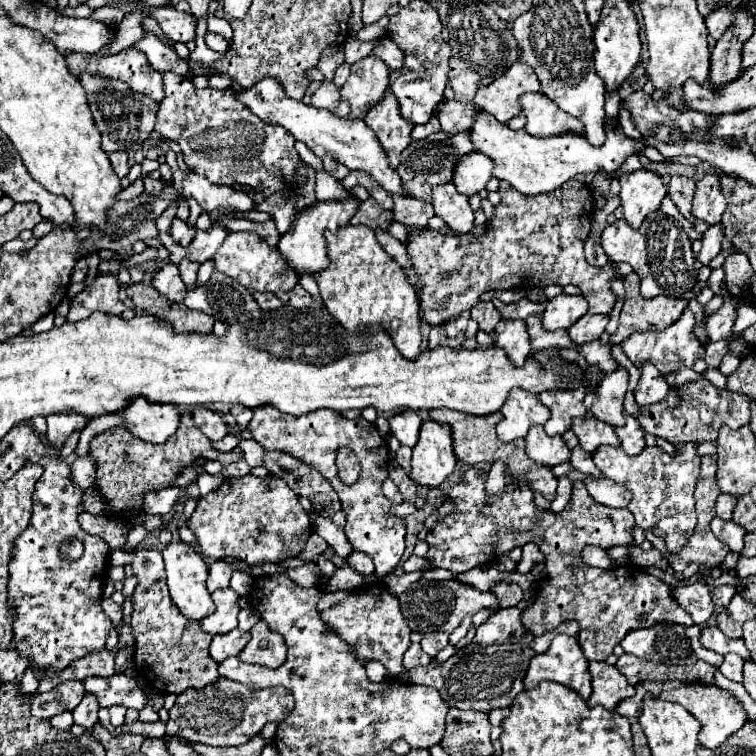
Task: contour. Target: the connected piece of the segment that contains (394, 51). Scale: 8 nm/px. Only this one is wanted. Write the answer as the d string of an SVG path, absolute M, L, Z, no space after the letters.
M390 38L380 40L374 56L380 56L380 60L384 60L392 70L400 70L404 66L404 52Z

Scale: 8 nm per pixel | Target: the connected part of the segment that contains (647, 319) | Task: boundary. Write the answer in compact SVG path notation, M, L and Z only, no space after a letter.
M636 272L624 276L622 282L626 290L626 300L620 314L620 326L610 336L610 344L622 344L634 332L664 330L670 324L674 324L688 306L688 300L684 298L670 298L670 296L660 296L652 300L642 298L640 278Z

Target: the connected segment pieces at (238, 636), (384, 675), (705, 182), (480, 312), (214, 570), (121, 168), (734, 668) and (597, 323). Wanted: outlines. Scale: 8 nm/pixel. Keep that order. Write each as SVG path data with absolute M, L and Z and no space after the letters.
M238 628L232 630L230 634L218 634L210 644L210 654L220 664L228 656L238 656L242 648L248 644L248 640L250 640L250 634L240 632Z
M372 660L372 662L366 664L366 672L368 672L368 678L372 682L384 682L384 680L392 678L392 674L380 662L376 662L376 660Z
M706 174L696 182L696 194L692 202L692 216L708 224L720 224L720 216L726 210L726 198L720 190L716 174Z
M478 302L472 308L472 320L476 320L484 332L494 336L494 326L500 322L500 312L492 302Z
M216 560L208 566L208 592L220 590L220 588L228 588L230 584L230 576L232 576L234 568L230 564L226 564L224 560Z
M112 152L110 154L110 162L112 162L112 168L114 168L118 178L128 176L130 166L128 166L128 154L126 152Z
M728 654L724 658L724 664L720 666L720 672L734 682L742 682L742 664L744 660L738 654Z
M584 314L578 322L572 324L572 328L568 332L570 332L570 338L576 344L588 344L588 342L600 338L600 334L604 332L606 324L608 324L608 316Z

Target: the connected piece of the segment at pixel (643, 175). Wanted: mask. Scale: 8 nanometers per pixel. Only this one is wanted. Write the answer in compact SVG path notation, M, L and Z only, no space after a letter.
M636 170L620 176L620 200L624 218L632 228L640 228L644 218L656 212L668 192L664 180L650 170Z

